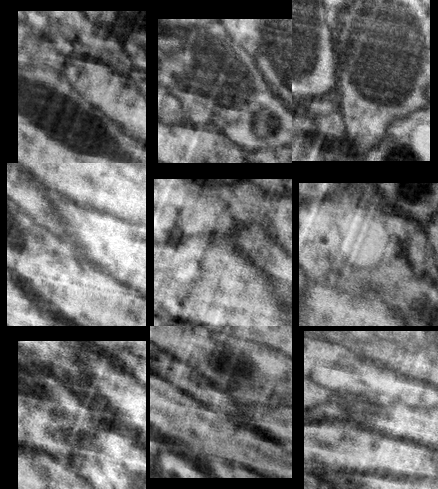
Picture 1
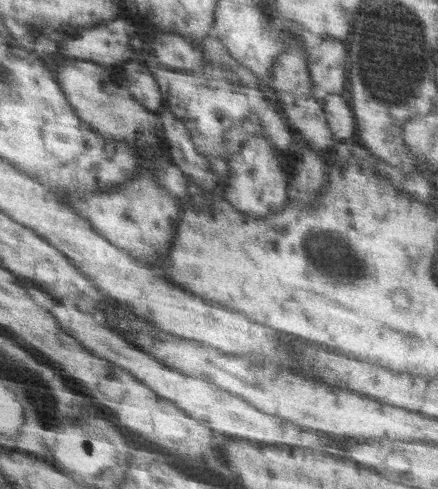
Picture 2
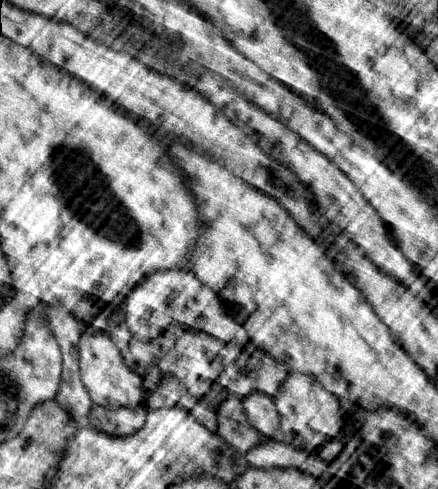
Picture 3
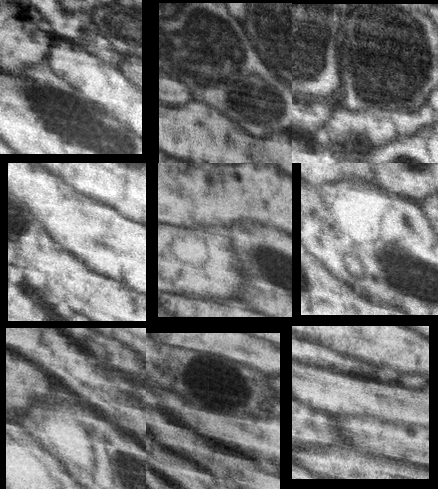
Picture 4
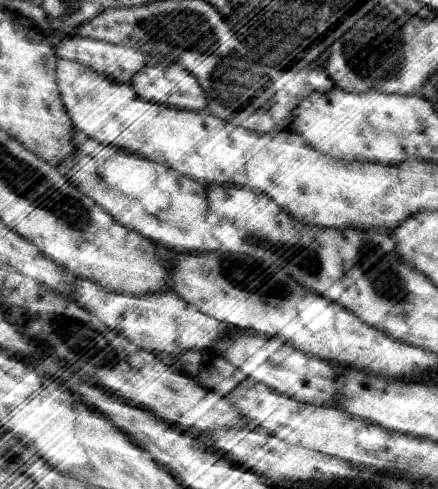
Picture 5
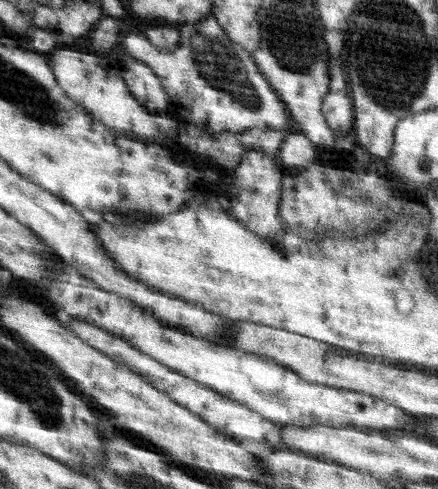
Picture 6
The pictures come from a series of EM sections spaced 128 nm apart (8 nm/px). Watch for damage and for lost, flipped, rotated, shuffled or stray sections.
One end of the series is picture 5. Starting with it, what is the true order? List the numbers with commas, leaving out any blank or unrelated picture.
5, 4, 1, 6, 2, 3

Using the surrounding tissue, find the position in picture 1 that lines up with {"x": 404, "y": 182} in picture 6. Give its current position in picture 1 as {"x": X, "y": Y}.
{"x": 411, "y": 201}

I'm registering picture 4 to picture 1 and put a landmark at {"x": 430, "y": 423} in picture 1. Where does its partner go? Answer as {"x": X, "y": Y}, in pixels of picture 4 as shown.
{"x": 409, "y": 408}

